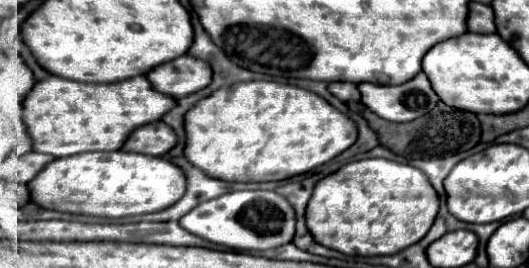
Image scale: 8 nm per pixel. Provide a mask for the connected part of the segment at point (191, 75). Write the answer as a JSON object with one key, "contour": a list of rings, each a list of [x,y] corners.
{"contour":[[[183,54],[173,62],[167,62],[165,66],[153,68],[147,78],[155,90],[179,100],[209,86],[213,80],[213,68],[201,58]]]}

